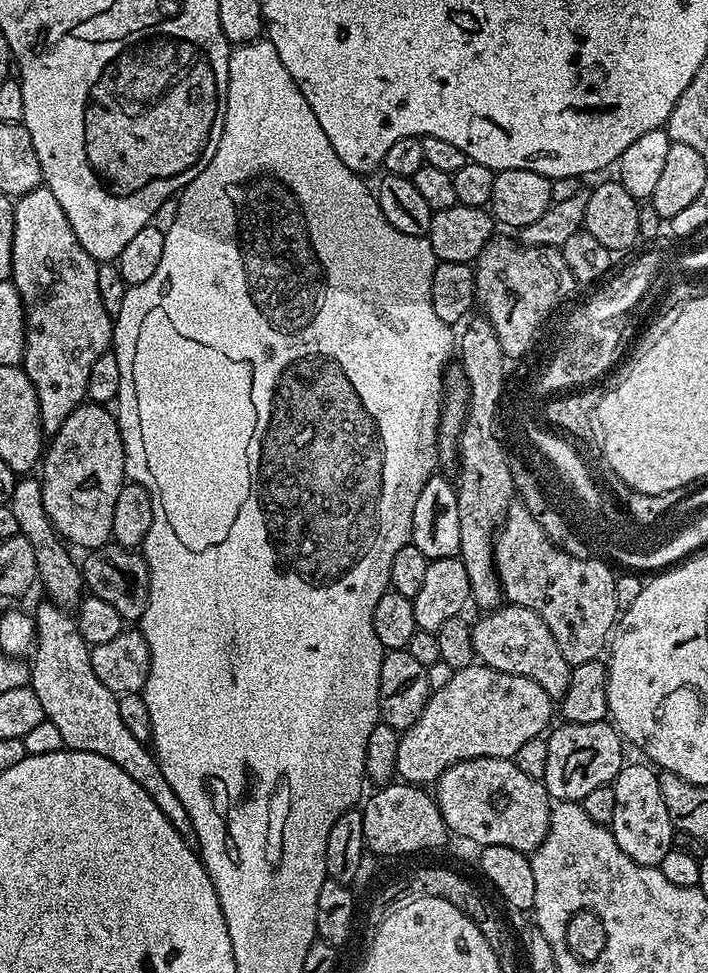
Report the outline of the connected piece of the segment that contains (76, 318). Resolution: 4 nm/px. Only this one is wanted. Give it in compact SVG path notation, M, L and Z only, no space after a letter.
M43 186L30 190L14 204L14 246L12 247L13 286L24 304L24 358L22 367L36 391L40 427L45 433L57 432L72 411L86 400L86 384L90 370L102 353L112 347L114 318L102 306L102 294L98 294L98 270L100 264L78 242L78 234L70 226L70 218L62 211L58 198Z

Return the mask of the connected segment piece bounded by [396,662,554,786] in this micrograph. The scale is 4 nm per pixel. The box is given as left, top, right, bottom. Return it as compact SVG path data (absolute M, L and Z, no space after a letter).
M479 662L458 668L454 678L450 678L450 682L442 686L442 690L429 695L418 722L414 722L414 726L410 726L402 733L398 746L396 776L409 784L432 786L447 768L463 760L473 760L479 756L515 757L522 742L530 742L530 738L549 731L553 723L552 712L554 716L554 702L550 694L546 694L546 690L542 690L538 682L530 682L530 678L522 678L518 674L506 674L502 670L494 670Z

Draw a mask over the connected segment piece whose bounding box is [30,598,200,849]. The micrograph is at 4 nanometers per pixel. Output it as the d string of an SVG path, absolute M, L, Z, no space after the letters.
M44 598L41 601L34 611L35 643L30 659L30 686L34 694L38 694L38 702L42 702L46 719L54 722L62 733L64 748L102 754L102 758L110 758L114 766L122 766L122 770L154 798L154 806L166 814L170 826L178 830L186 846L199 849L194 822L190 822L186 806L182 806L178 794L174 794L170 782L166 782L149 745L126 730L126 722L122 722L122 713L118 711L117 696L98 682L98 674L94 674L94 666L90 666L90 645L82 638L75 615L69 609L60 608L53 600Z

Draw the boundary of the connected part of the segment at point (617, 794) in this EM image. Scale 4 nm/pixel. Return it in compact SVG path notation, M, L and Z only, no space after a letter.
M625 763L611 786L614 790L614 818L610 825L614 842L629 858L634 858L642 866L657 867L673 848L674 829L670 810L662 798L662 786L657 769L651 763Z

